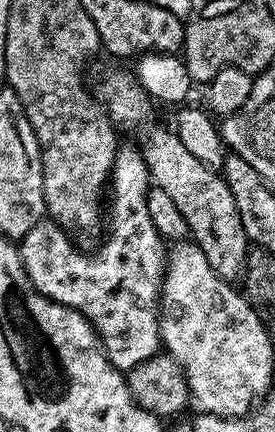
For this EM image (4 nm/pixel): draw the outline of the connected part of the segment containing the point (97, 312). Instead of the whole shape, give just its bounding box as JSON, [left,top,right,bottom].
[19,145,167,372]

